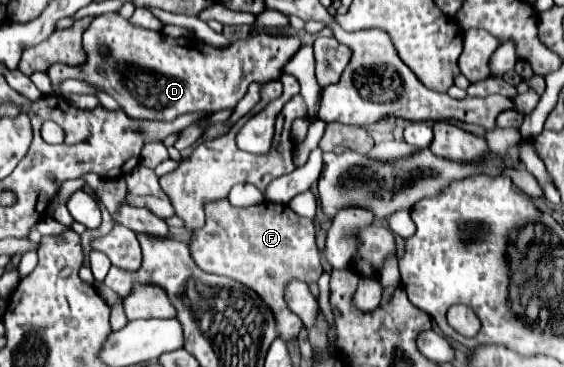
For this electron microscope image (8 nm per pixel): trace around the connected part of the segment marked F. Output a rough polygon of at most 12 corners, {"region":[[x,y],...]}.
{"region":[[289,205],[205,207],[191,255],[257,291],[279,337],[301,319],[291,279],[317,283],[315,225]]}

